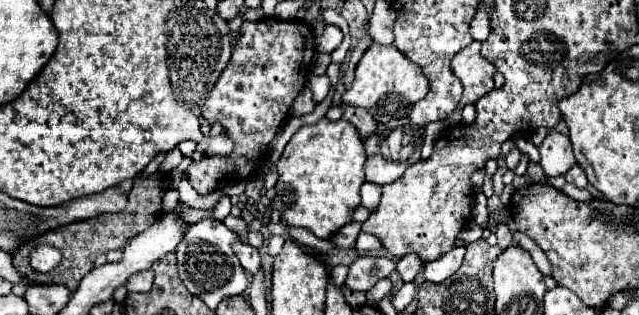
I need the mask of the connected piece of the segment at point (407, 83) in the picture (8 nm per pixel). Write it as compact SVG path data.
M373 44L355 68L355 80L351 88L341 96L343 104L365 108L377 122L389 122L393 118L407 118L411 106L429 92L427 78L419 72L419 66L411 64L395 46Z

